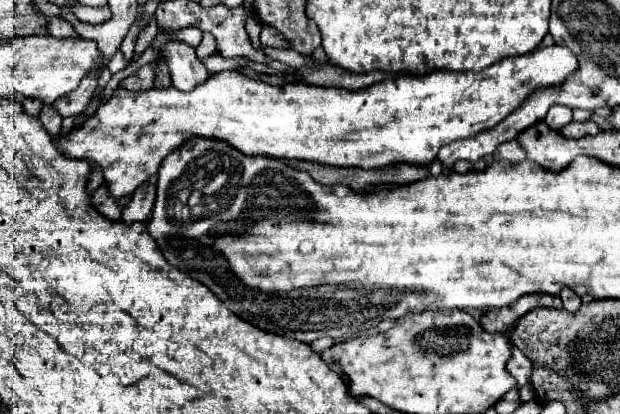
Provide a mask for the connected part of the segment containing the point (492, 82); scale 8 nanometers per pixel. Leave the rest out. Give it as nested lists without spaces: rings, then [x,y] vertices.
[[[550,45],[534,53],[502,59],[480,73],[430,71],[422,77],[386,79],[356,91],[306,83],[284,83],[284,87],[274,87],[264,81],[254,81],[238,71],[222,71],[208,77],[202,85],[196,85],[190,93],[172,89],[172,85],[140,93],[120,87],[84,125],[72,129],[66,137],[56,137],[54,143],[70,157],[82,157],[98,163],[104,171],[112,197],[116,199],[132,195],[138,185],[158,171],[164,157],[180,149],[192,137],[224,141],[248,157],[260,155],[270,159],[298,159],[332,167],[382,169],[402,161],[428,165],[438,155],[440,147],[456,139],[476,137],[478,133],[496,127],[496,123],[508,117],[534,89],[558,85],[576,69],[578,61],[568,47]]]

